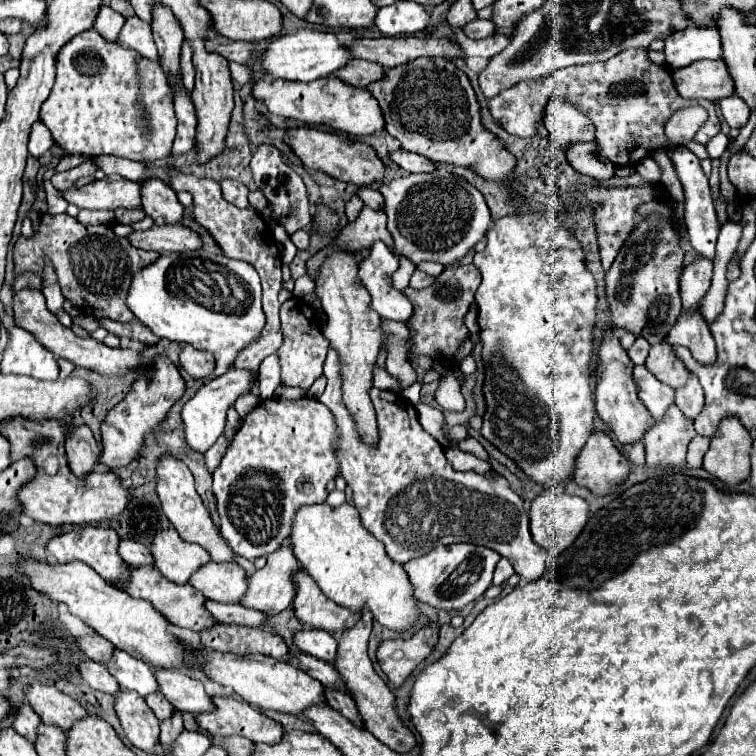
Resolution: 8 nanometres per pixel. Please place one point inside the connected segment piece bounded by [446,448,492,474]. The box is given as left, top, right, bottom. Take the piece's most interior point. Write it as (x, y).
(460, 460)

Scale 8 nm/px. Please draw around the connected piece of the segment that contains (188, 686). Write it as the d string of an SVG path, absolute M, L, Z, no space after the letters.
M154 668L154 676L158 682L160 694L164 694L166 700L180 712L200 714L214 708L200 680L188 674L182 674L180 670L174 670L174 668Z

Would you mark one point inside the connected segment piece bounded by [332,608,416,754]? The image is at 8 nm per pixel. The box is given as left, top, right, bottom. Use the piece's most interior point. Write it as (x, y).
(375, 703)

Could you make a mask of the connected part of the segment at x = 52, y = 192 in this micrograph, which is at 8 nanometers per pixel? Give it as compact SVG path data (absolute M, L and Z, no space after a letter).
M50 180L44 181L44 188L48 206L47 213L51 215L65 213L68 203L60 196L59 191L52 185Z

